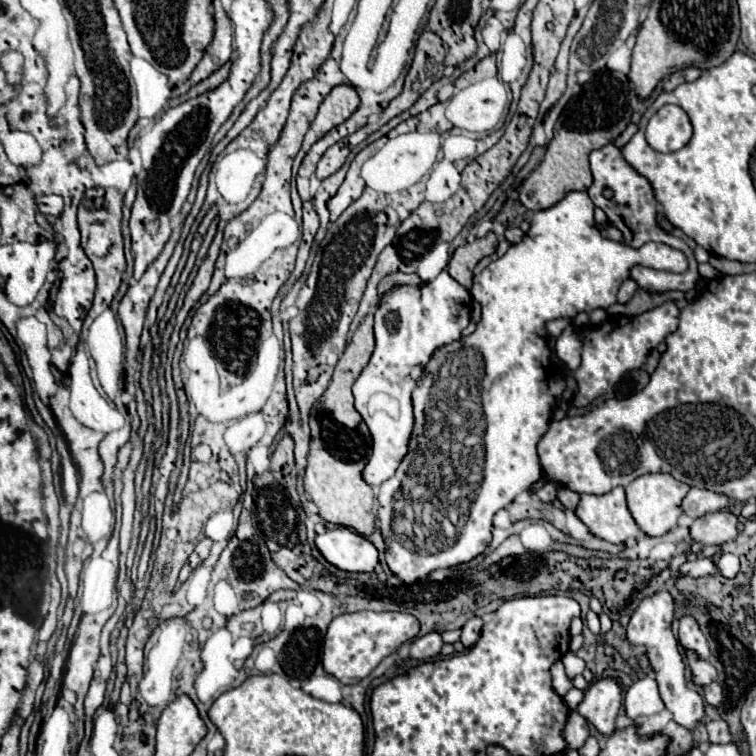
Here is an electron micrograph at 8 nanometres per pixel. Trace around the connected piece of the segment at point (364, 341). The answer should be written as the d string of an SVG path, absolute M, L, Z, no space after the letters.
M367 314L351 342L347 344L343 356L339 358L331 378L329 388L317 400L311 412L311 450L309 464L305 468L305 492L319 508L319 516L331 524L339 524L355 530L361 536L371 536L373 532L373 490L361 478L361 470L369 462L371 436L365 426L361 426L361 414L353 406L351 386L367 366L375 348L373 336L373 314Z

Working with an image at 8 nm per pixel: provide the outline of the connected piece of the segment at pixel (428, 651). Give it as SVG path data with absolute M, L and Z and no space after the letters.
M431 632L431 634L425 634L421 638L415 638L411 642L411 648L409 648L409 660L423 662L423 660L429 660L429 658L435 658L439 654L441 646L443 646L441 634L437 634L437 632Z

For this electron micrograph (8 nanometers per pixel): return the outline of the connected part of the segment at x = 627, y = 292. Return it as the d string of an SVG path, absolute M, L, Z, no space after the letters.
M625 280L623 284L621 284L621 288L619 288L619 294L617 294L617 302L627 302L633 294L635 294L635 290L637 290L637 284L635 284L635 280Z

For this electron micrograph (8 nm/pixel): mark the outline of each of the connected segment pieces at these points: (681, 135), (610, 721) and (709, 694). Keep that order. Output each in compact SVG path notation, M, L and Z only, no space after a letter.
M665 104L647 124L647 142L657 152L675 152L689 144L693 136L693 126L683 108L675 104Z
M617 678L593 682L577 706L577 712L599 732L609 736L615 730L615 718L621 708L621 686Z
M713 682L713 684L709 684L709 686L703 688L703 700L707 704L717 706L721 702L721 698L723 698L723 692L721 692L721 686L717 682Z

